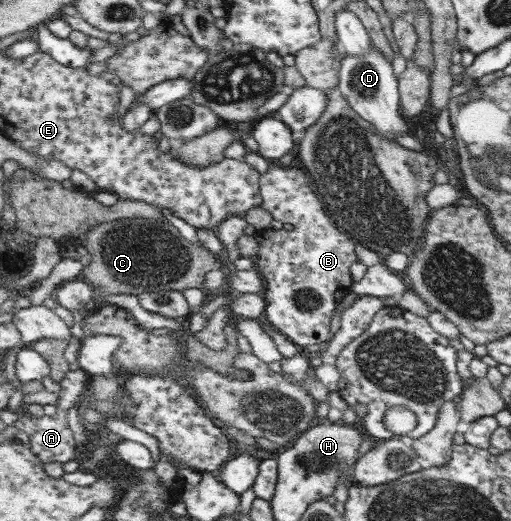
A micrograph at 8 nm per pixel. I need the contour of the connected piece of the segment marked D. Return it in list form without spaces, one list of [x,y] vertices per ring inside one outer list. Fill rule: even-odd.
[[[373,43],[366,54],[354,56],[346,53],[346,57],[342,63],[340,91],[355,111],[370,121],[384,138],[393,140],[395,135],[409,134],[409,120],[403,114],[398,77],[380,47]]]

